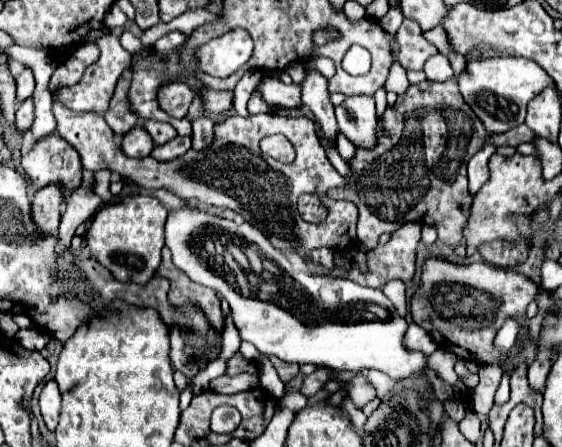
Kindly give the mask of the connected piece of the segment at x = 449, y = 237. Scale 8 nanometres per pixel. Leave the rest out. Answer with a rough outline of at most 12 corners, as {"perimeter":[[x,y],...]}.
{"perimeter":[[457,78],[423,80],[357,150],[357,238],[375,250],[405,222],[459,244],[467,162],[489,134]]}

